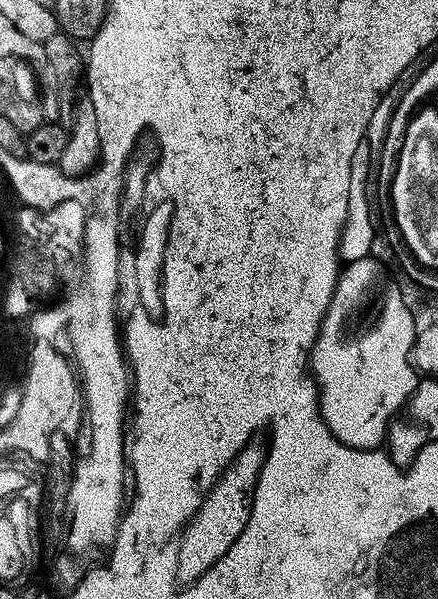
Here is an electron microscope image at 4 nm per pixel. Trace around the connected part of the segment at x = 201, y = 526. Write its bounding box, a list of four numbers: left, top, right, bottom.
[182,443,264,577]

